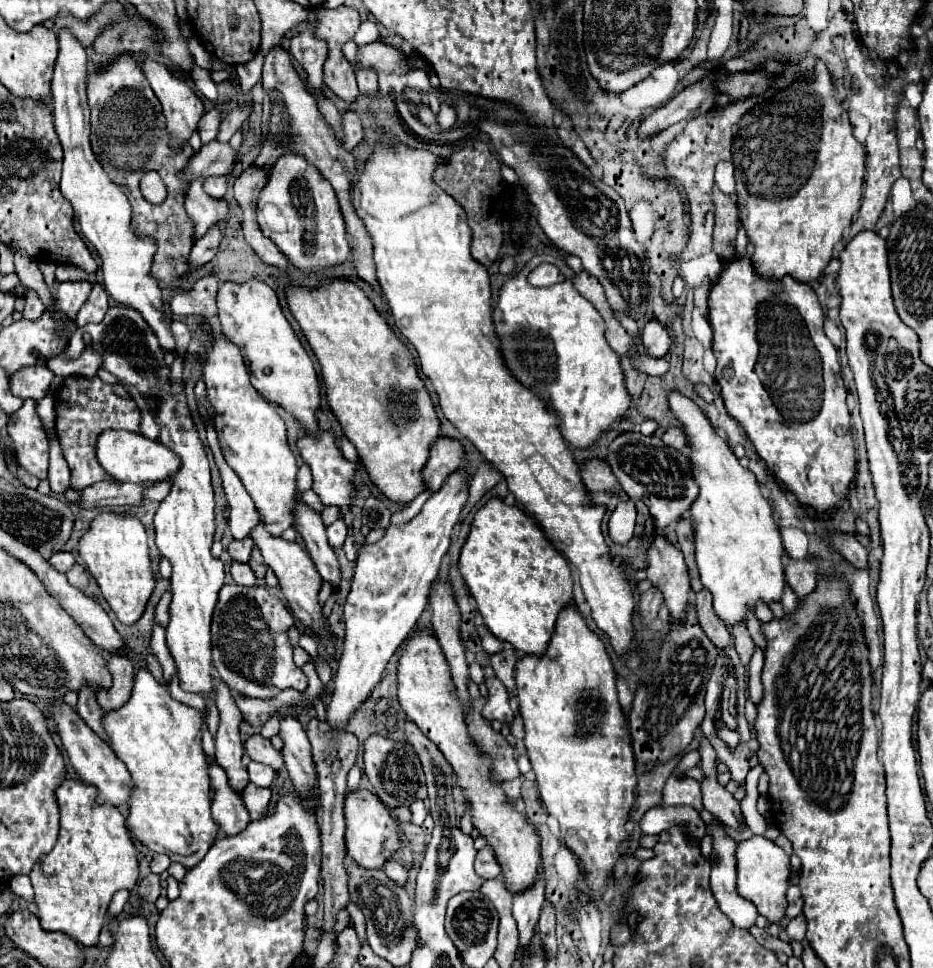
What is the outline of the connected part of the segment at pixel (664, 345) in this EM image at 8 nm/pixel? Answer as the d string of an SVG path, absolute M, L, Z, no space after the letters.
M649 321L641 331L641 341L651 357L665 357L673 345L667 329L659 321Z

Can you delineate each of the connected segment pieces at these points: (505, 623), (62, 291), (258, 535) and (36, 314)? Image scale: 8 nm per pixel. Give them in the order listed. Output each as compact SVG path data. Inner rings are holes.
M497 497L489 499L473 519L471 533L461 551L459 571L477 601L477 609L483 615L487 629L497 639L511 643L523 655L545 655L559 611L573 601L573 577L567 559L551 547L539 525L529 515L525 515L517 505L509 507Z
M75 281L75 283L61 283L57 287L57 297L55 297L55 305L61 311L67 311L69 319L73 321L77 311L81 309L81 305L87 301L91 293L91 283L87 281Z
M259 519L259 523L249 531L247 537L253 539L255 547L257 547L257 549L261 551L261 555L263 555L263 561L265 561L265 563L273 569L273 573L277 575L279 585L281 585L281 591L283 591L283 595L285 595L285 599L287 599L289 609L293 611L293 615L295 615L303 625L313 627L315 633L317 633L317 637L319 637L321 641L325 641L327 651L333 653L335 647L337 647L337 643L335 643L335 635L325 627L325 619L323 619L323 615L321 615L321 605L317 603L317 595L319 595L319 591L321 591L321 577L319 577L319 573L315 571L315 565L311 563L309 553L307 553L299 543L291 543L291 541L285 541L283 537L271 535L271 533L265 529L265 525L263 525L261 519Z
M31 291L27 297L25 297L25 309L23 309L23 317L29 319L29 321L37 321L41 319L45 313L45 305L41 303L41 299L37 297L35 291Z

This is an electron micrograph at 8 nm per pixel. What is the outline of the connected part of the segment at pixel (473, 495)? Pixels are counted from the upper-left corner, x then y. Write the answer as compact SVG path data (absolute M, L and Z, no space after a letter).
M483 465L469 481L469 497L467 497L467 503L461 511L461 517L459 517L459 523L463 523L463 519L467 517L467 513L475 507L475 503L489 491L493 489L497 483L499 483L501 475L491 467L491 465Z

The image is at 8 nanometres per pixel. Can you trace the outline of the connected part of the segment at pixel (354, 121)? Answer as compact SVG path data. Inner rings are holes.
M345 111L345 113L341 113L341 117L343 117L343 133L345 133L343 147L347 151L353 151L365 139L365 129L363 129L361 119L357 117L357 113Z

